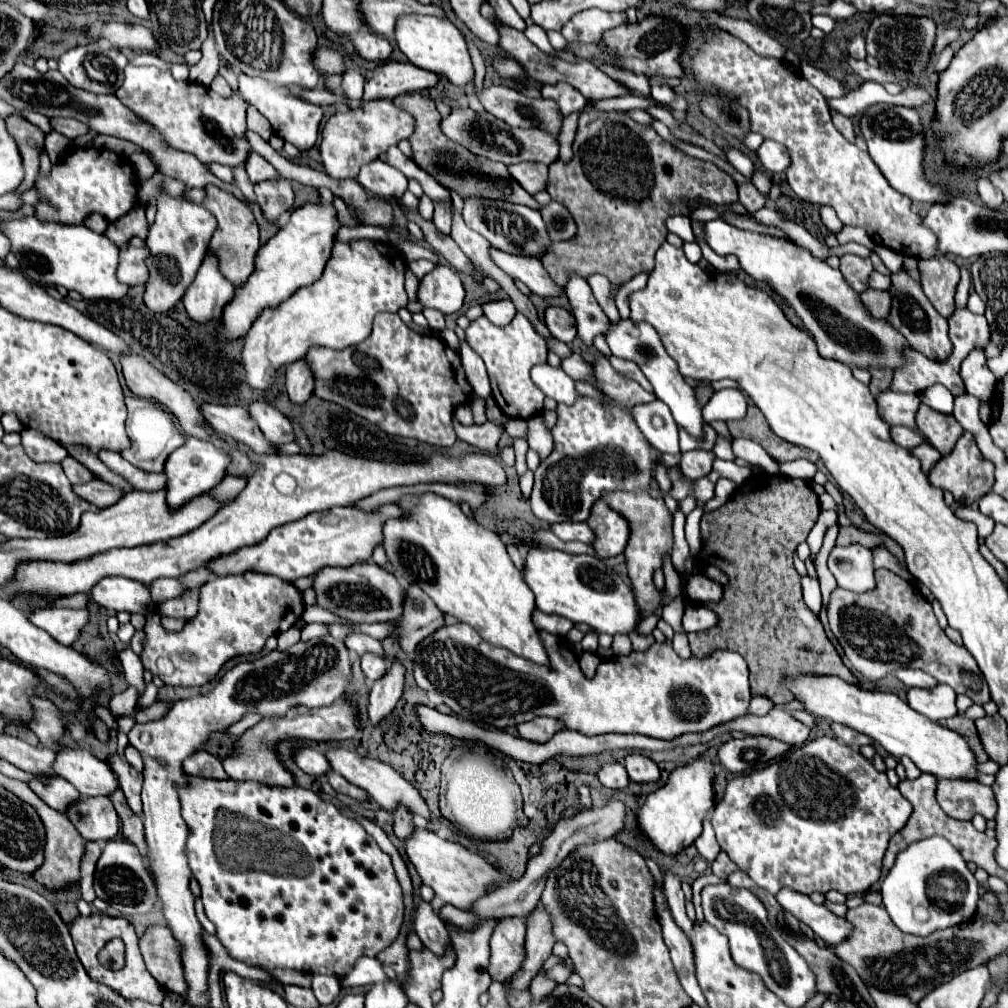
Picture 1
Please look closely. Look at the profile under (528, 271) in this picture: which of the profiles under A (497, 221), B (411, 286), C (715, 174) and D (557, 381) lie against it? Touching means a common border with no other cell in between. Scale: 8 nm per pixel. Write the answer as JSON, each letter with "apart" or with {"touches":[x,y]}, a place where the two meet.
{"A":{"touches":[516,255]},"B":"apart","C":{"touches":[550,275]},"D":"apart"}

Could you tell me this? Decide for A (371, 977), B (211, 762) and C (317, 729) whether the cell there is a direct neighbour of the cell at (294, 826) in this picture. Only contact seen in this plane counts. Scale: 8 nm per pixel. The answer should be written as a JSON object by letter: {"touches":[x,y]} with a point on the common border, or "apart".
{"A":{"touches":[356,963]},"B":{"touches":[208,778]},"C":{"touches":[261,782]}}

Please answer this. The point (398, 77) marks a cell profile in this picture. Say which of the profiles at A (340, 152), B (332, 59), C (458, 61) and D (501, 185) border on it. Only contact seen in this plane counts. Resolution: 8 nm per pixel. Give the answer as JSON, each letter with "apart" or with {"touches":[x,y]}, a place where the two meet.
{"A":{"touches":[379,99]},"B":"apart","C":{"touches":[424,69]},"D":{"touches":[419,91]}}

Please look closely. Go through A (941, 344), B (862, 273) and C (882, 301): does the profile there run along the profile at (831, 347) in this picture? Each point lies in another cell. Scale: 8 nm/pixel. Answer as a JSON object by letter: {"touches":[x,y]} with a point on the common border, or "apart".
{"A":{"touches":[898,331]},"B":{"touches":[848,281]},"C":{"touches":[868,308]}}

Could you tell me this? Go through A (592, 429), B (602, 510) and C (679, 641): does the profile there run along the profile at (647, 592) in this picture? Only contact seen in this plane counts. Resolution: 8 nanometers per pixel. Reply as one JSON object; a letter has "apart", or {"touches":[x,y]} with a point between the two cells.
{"A":{"touches":[626,490]},"B":{"touches":[620,515]},"C":"apart"}

